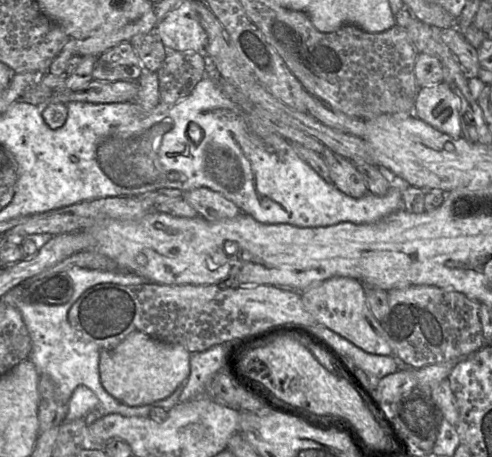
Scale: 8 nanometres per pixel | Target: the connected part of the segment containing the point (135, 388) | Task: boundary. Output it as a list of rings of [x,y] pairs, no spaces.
[[[133,332],[118,346],[101,350],[99,375],[105,390],[127,406],[149,405],[170,396],[190,374],[190,353],[179,344],[151,338],[143,332]]]

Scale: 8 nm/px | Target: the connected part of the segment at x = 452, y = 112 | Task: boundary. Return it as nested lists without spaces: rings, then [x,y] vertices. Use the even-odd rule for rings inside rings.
[[[445,82],[418,89],[414,115],[452,138],[462,136],[459,97]]]

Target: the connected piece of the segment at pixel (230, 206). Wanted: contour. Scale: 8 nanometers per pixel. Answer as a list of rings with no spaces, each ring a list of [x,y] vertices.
[[[206,187],[185,191],[182,199],[207,221],[232,219],[242,213],[232,201]]]

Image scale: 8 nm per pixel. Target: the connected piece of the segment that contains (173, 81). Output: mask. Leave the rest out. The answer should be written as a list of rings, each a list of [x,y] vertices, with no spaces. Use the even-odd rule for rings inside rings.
[[[168,51],[162,66],[156,71],[159,81],[159,102],[172,106],[189,96],[197,83],[208,73],[208,62],[207,54]]]

